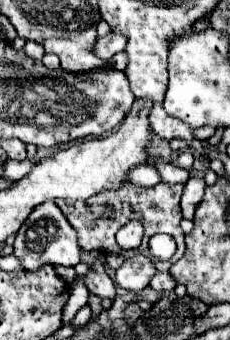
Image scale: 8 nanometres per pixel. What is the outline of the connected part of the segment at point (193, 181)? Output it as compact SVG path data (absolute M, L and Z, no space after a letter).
M191 177L189 179L189 185L185 187L183 197L181 197L181 211L185 219L193 219L195 209L203 199L205 188L206 183L203 178Z

